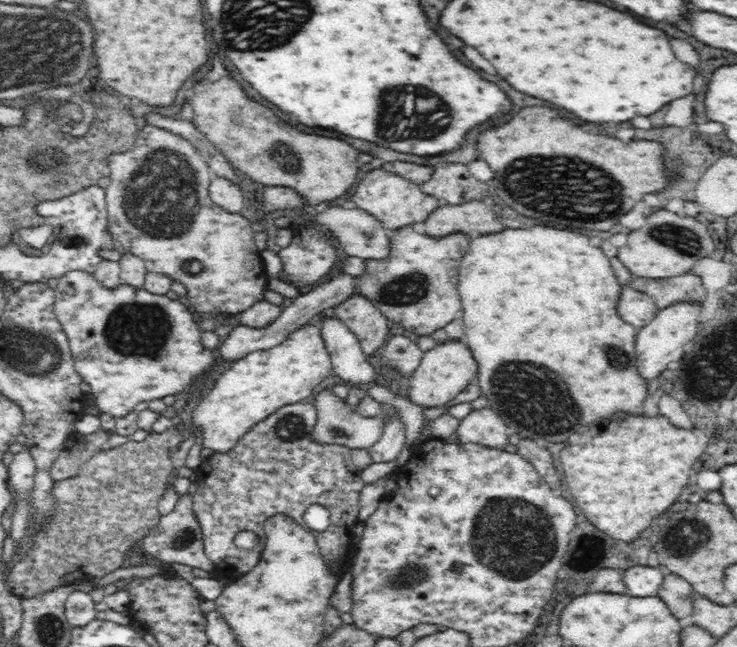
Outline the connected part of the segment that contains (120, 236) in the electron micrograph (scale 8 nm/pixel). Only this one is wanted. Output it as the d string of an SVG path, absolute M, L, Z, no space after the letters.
M148 124L126 152L110 156L108 165L111 182L105 191L105 201L109 231L126 254L144 260L148 272L166 275L174 282L184 284L187 297L194 302L192 305L198 313L212 313L226 318L263 301L268 276L252 240L254 232L251 222L242 216L224 212L210 198L209 188L214 174L205 157L189 140Z

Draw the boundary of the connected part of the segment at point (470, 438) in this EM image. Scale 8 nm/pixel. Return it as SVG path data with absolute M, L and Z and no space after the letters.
M490 407L476 408L459 420L458 436L462 443L484 444L504 451L509 444L509 428Z

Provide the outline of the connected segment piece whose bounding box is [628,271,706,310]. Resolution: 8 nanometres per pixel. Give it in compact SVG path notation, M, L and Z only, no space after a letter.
M693 271L669 279L647 279L633 275L628 287L651 296L658 310L682 301L704 301L702 298L706 296L700 279Z

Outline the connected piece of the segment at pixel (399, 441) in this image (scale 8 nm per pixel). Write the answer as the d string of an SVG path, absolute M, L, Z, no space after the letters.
M398 417L387 419L382 436L376 444L367 448L372 464L390 464L404 448L404 425Z

